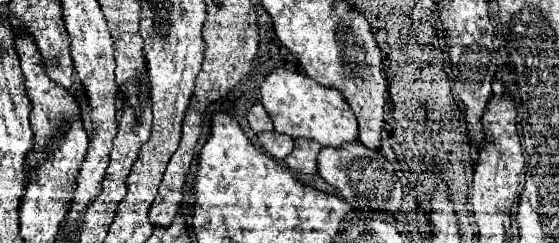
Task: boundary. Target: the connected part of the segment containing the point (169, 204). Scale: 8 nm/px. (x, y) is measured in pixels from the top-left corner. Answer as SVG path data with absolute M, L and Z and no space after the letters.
M203 118L183 120L183 134L181 134L179 148L171 156L169 166L163 174L163 182L159 186L157 198L153 200L149 208L149 222L153 226L169 226L181 206L187 172L191 168L195 146L201 136L201 124L203 124Z

